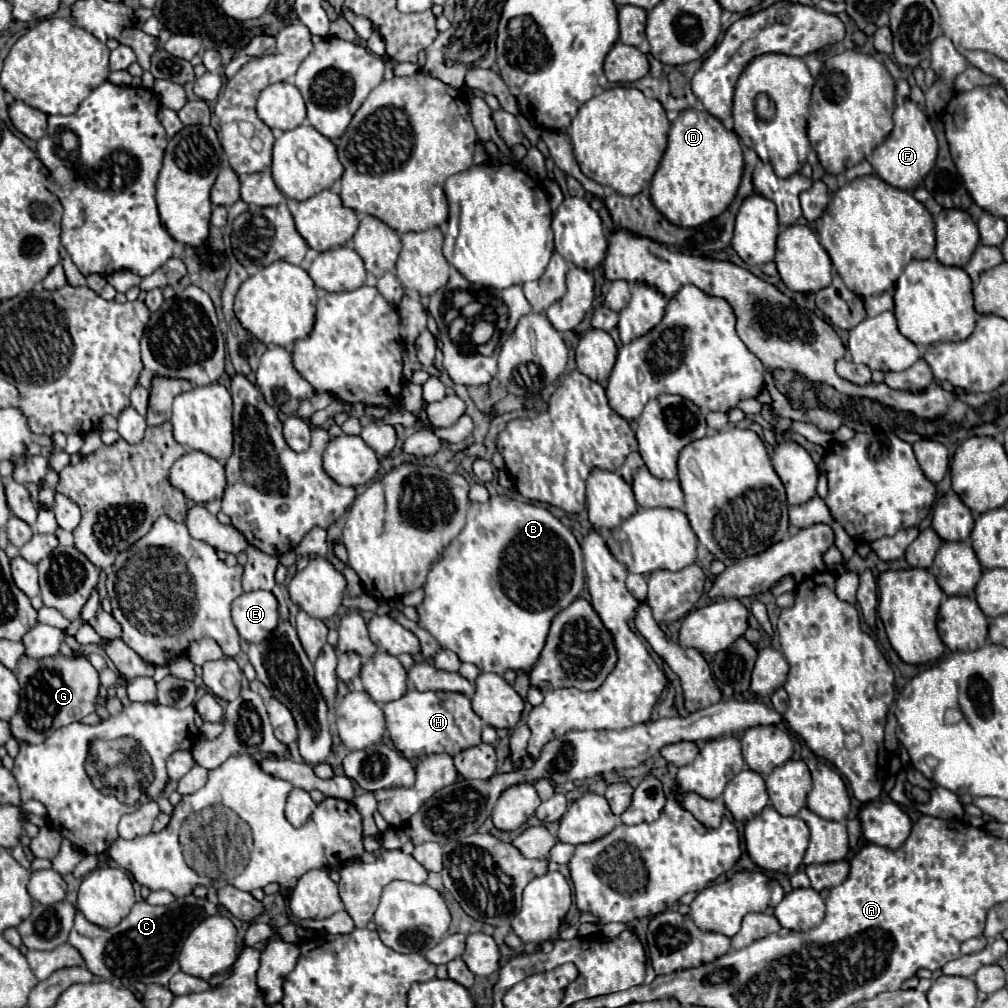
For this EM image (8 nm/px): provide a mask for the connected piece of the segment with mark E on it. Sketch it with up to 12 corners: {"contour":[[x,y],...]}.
{"contour":[[273,592],[233,600],[233,622],[247,642],[263,642],[279,624]]}

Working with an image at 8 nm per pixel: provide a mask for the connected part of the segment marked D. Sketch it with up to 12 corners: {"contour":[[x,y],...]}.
{"contour":[[707,110],[671,122],[655,208],[699,226],[743,174],[739,136]]}

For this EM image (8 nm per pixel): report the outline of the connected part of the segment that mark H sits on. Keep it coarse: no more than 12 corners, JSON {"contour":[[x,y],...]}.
{"contour":[[409,690],[383,706],[395,748],[455,756],[483,720],[459,692]]}

